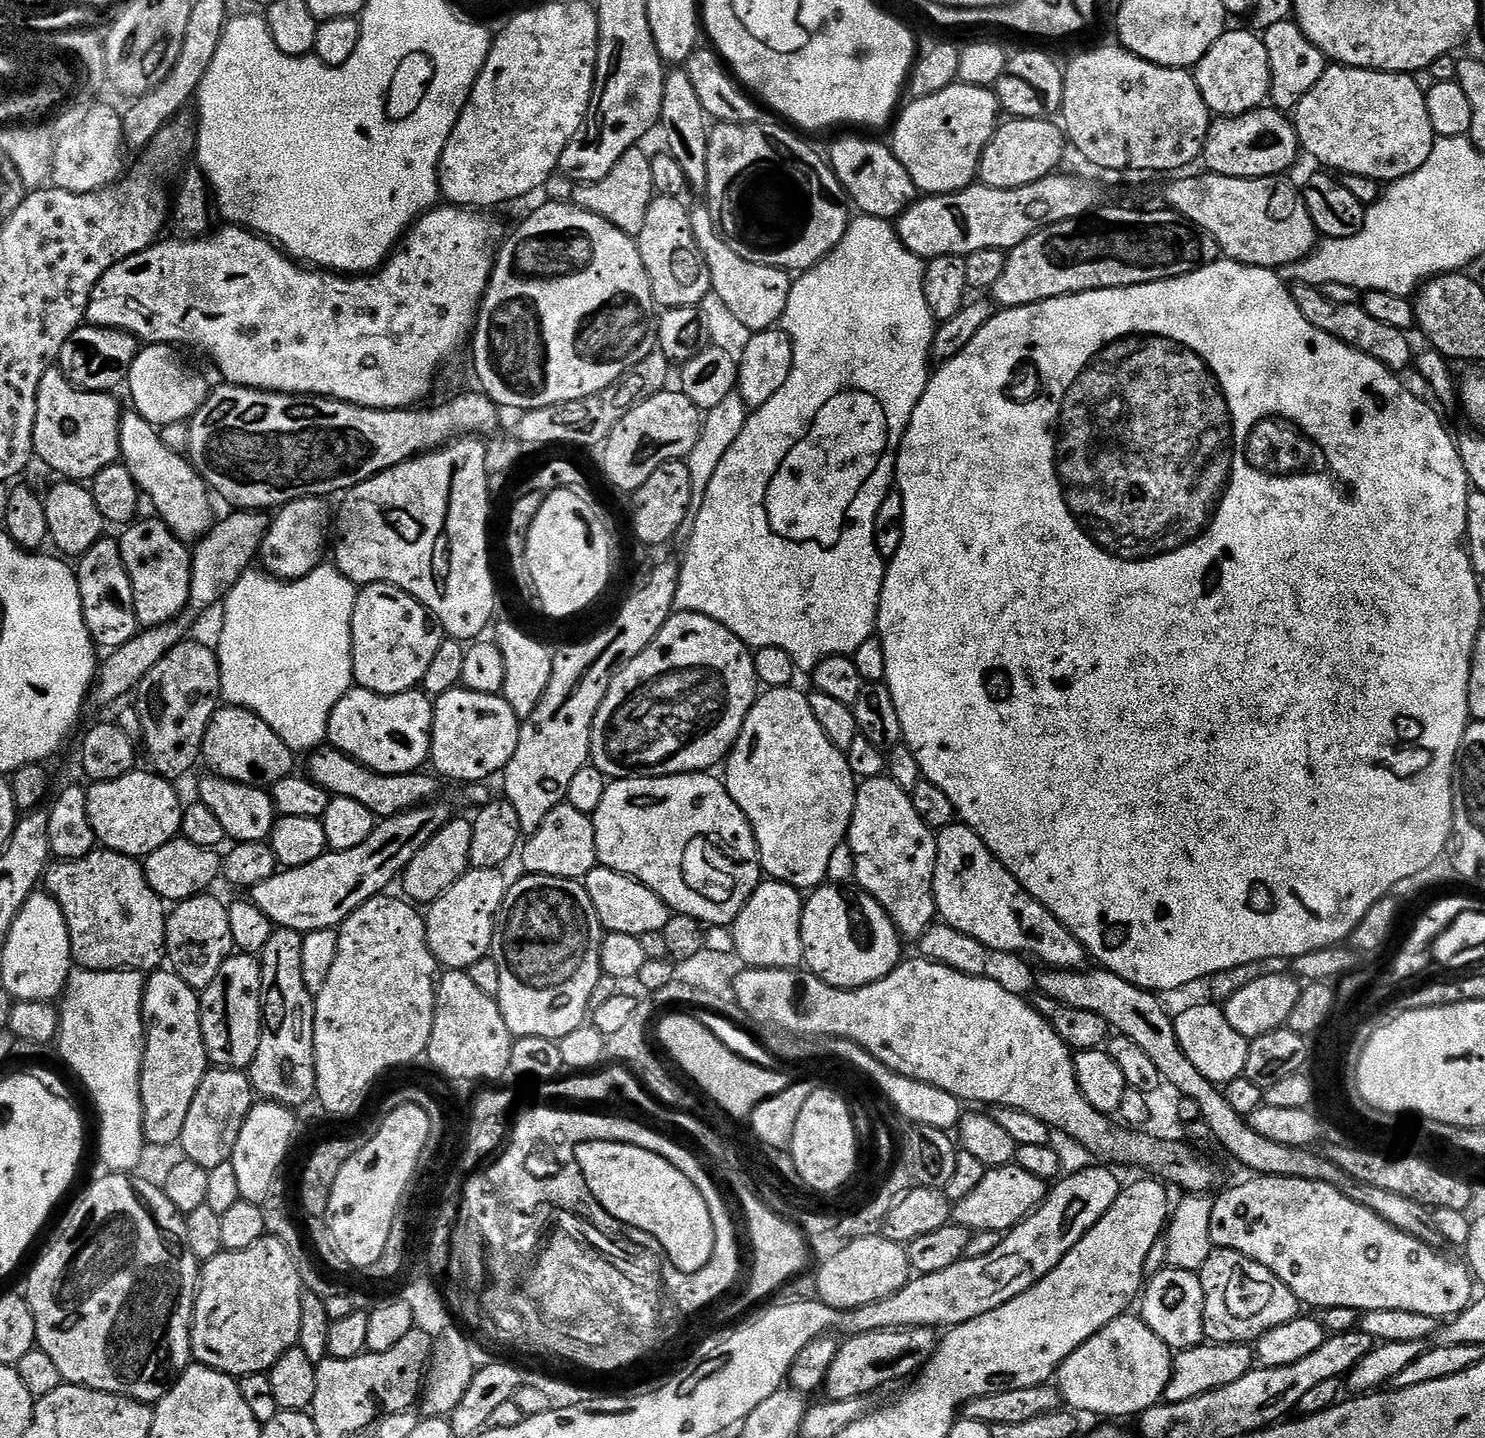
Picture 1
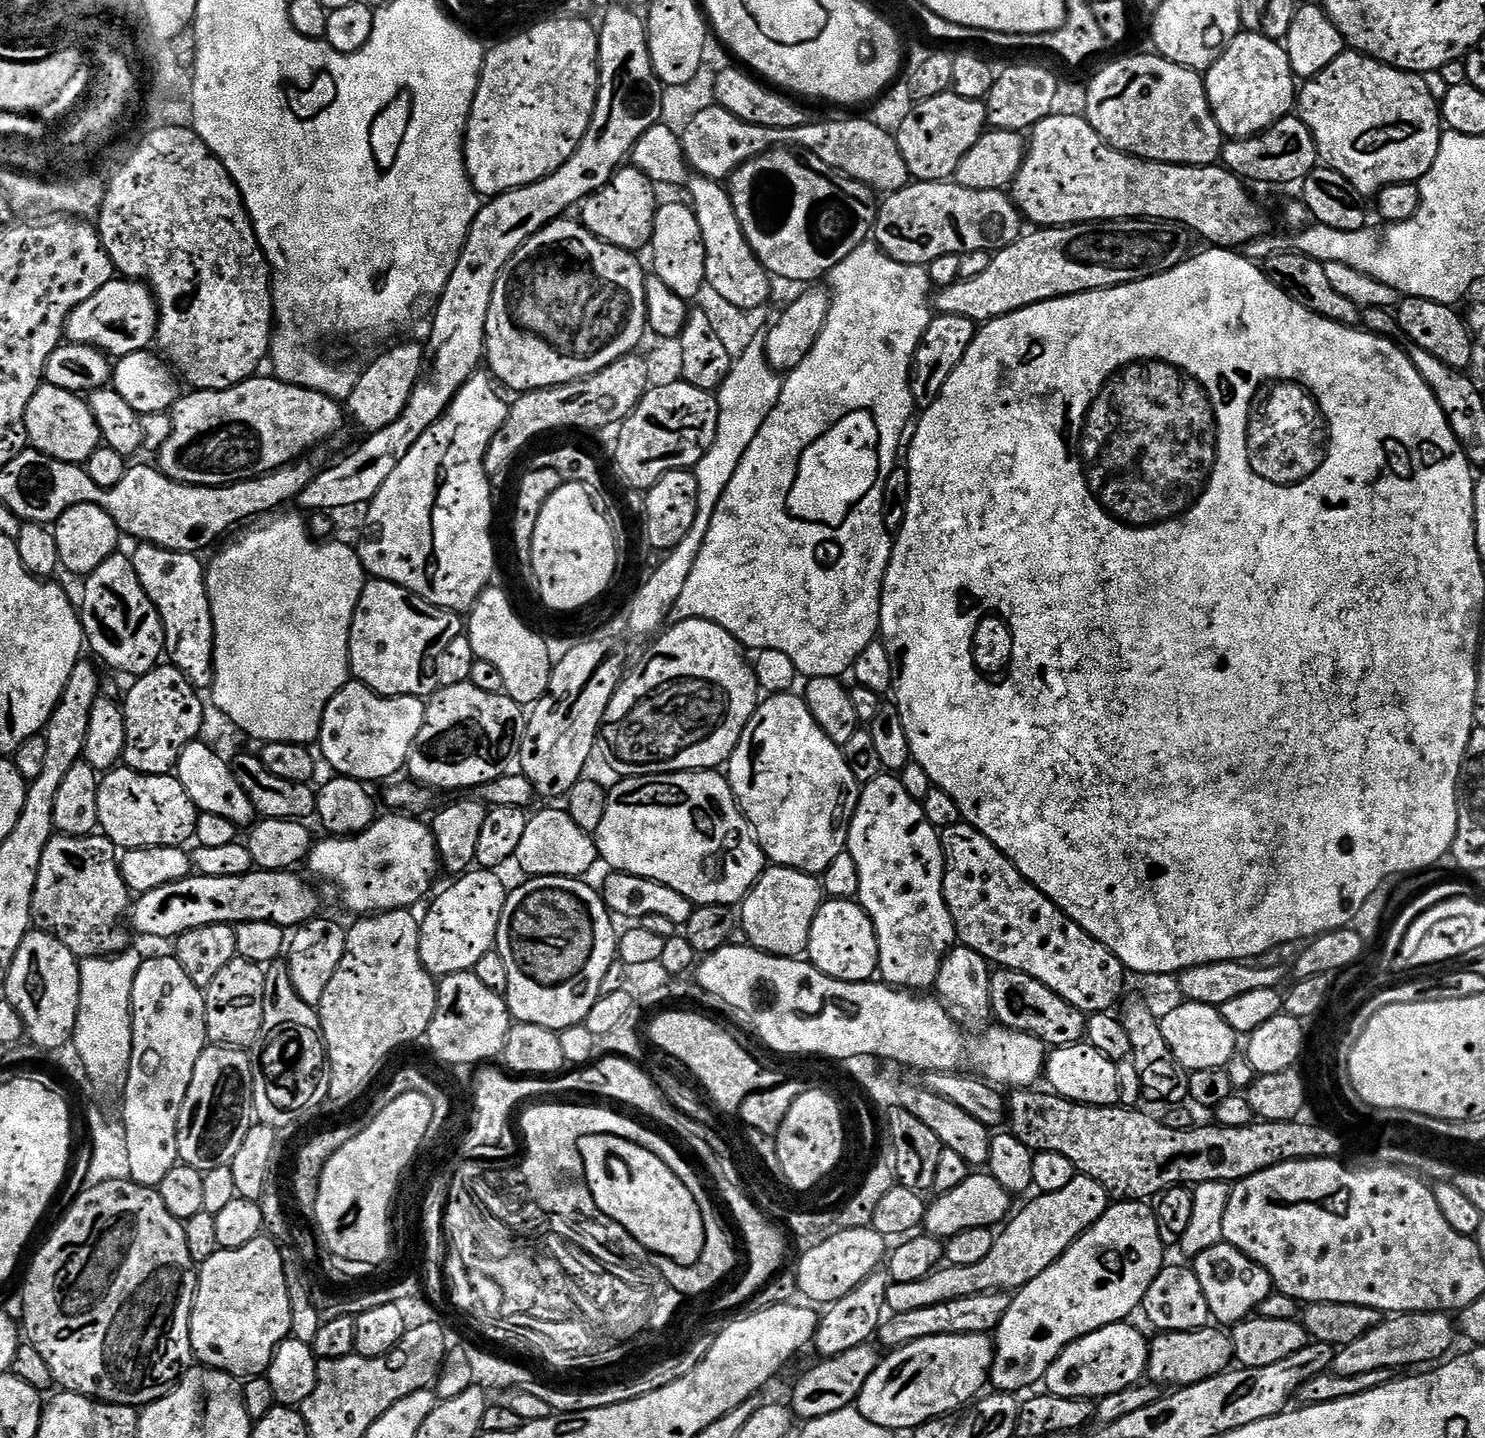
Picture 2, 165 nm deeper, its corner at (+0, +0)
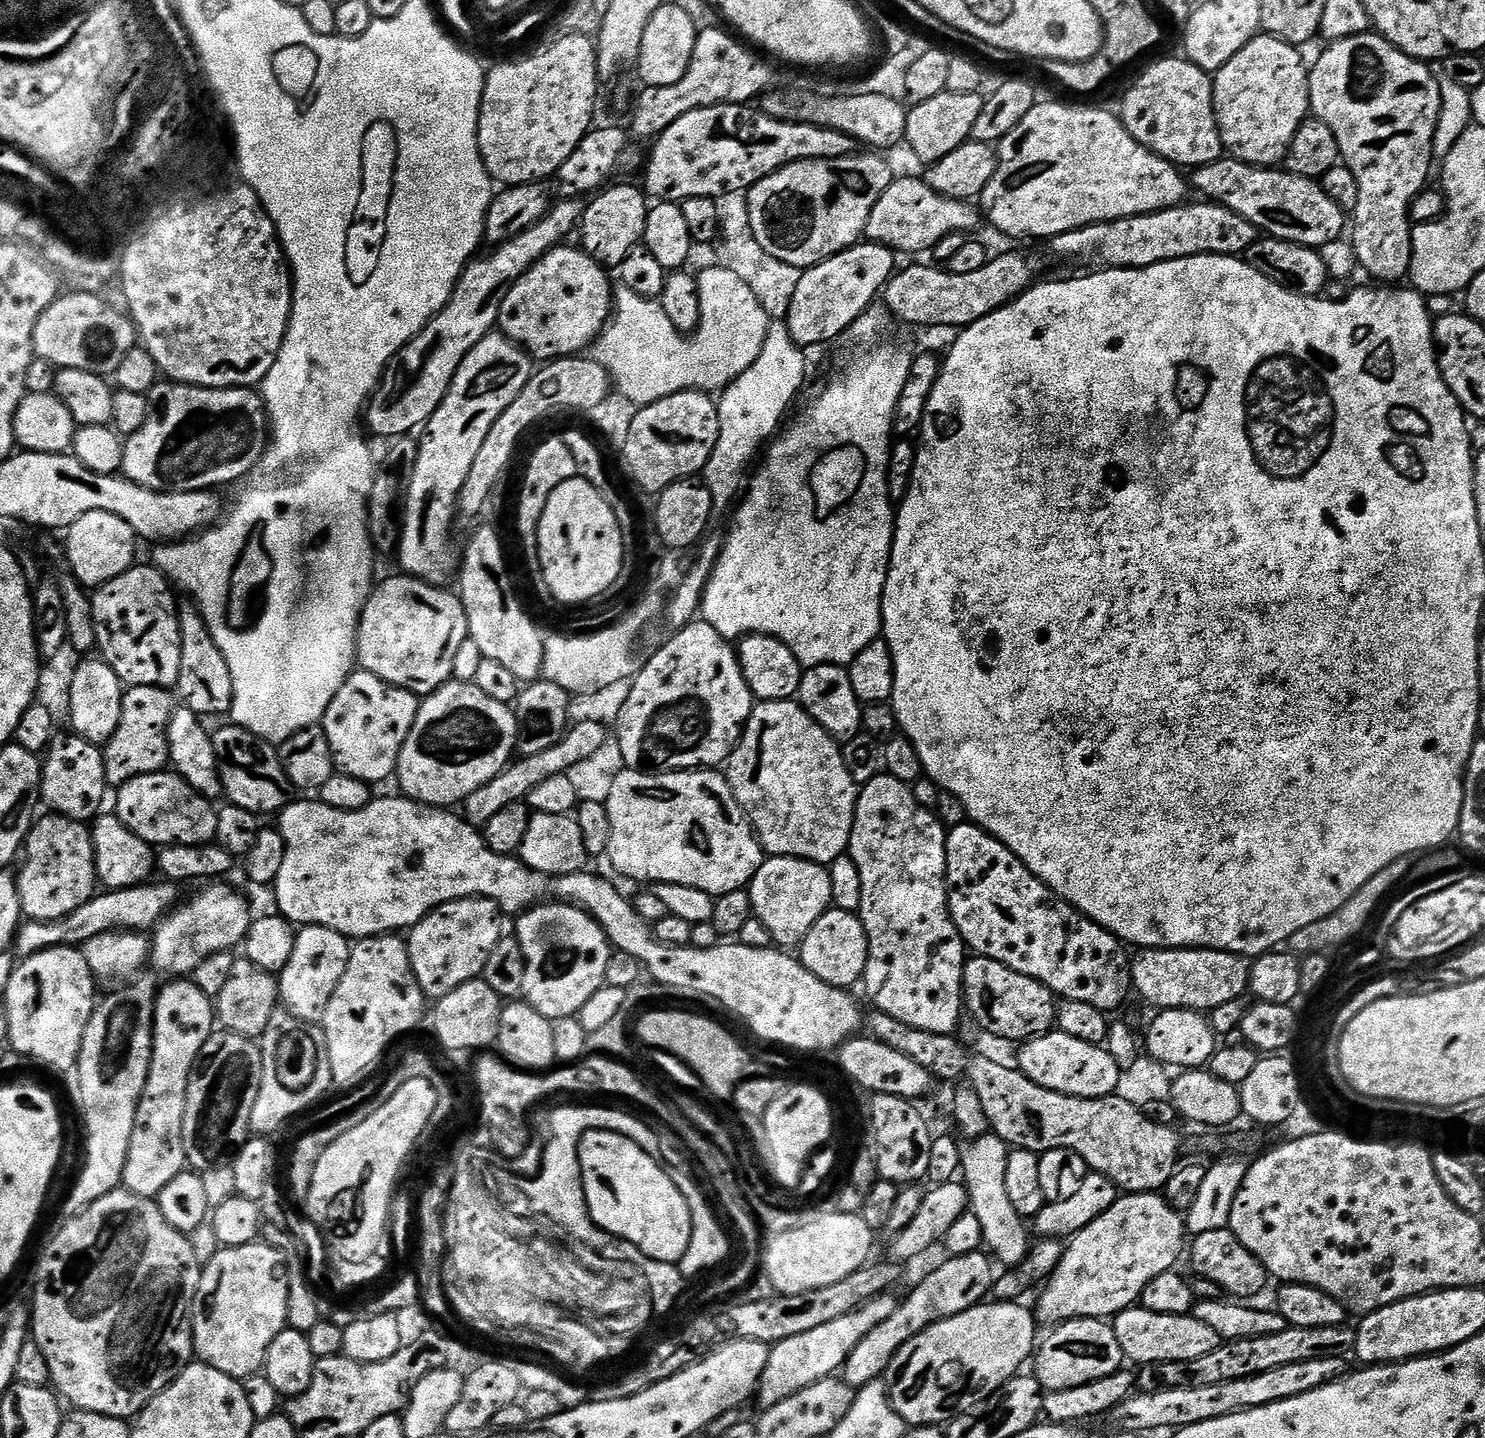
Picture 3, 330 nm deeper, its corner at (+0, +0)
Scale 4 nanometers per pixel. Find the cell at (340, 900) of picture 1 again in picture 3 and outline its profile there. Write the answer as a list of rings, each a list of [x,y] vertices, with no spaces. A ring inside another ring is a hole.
[[[145,882],[133,888],[117,888],[104,890],[87,900],[78,910],[66,914],[66,918],[58,918],[50,922],[28,920],[16,929],[14,952],[17,957],[27,958],[45,952],[48,948],[71,948],[83,946],[86,941],[103,932],[113,930],[152,930],[156,925],[181,903],[182,895],[175,883]]]

